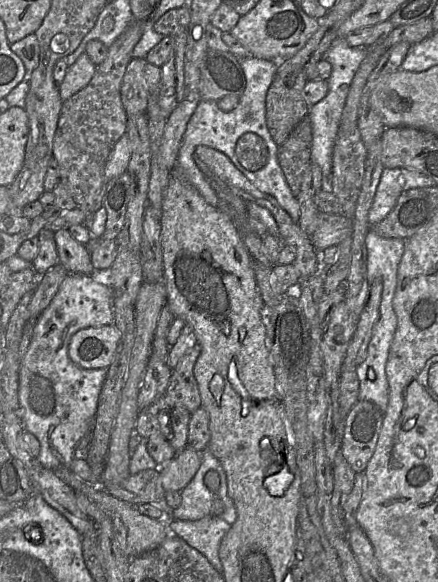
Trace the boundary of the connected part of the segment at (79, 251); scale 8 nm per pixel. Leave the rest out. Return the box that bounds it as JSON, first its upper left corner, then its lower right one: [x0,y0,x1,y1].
[54,229,96,275]

